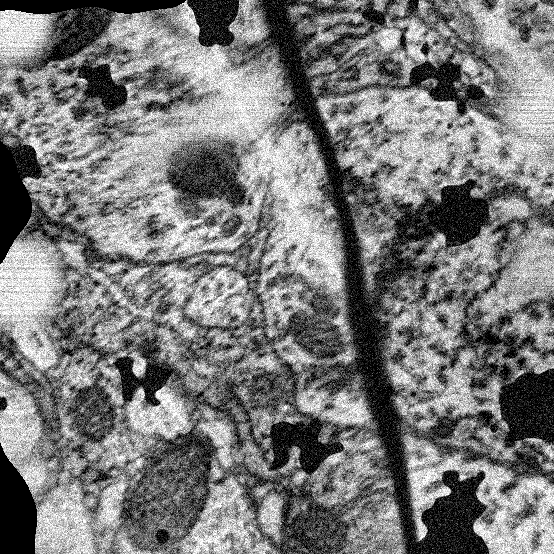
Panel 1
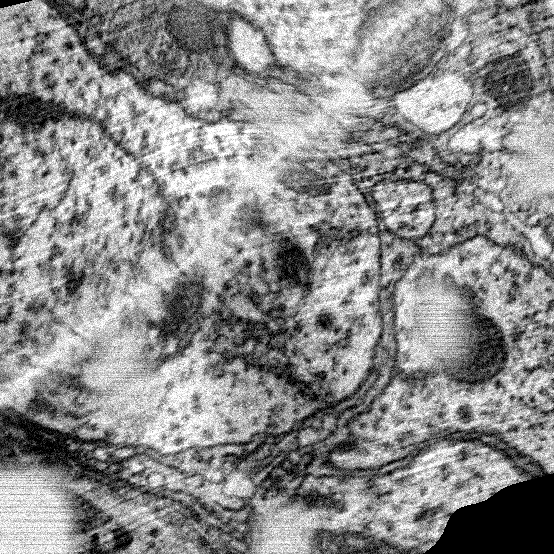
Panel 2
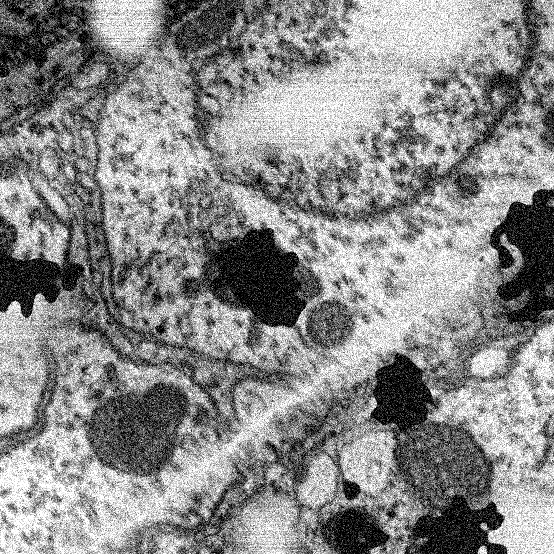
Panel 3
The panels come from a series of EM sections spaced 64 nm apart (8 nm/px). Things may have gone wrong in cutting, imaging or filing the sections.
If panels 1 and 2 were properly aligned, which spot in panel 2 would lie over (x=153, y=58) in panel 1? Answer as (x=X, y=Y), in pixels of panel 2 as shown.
(x=539, y=452)

